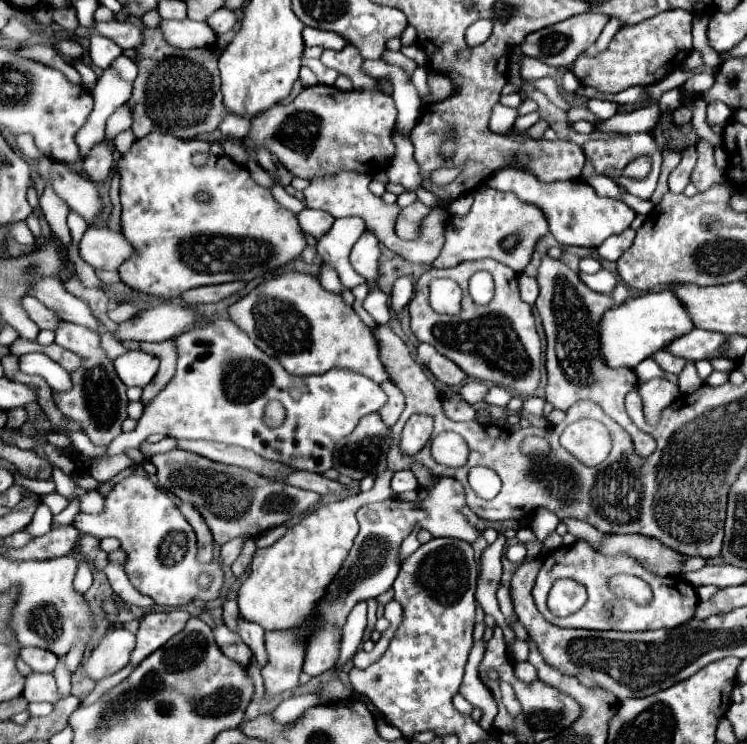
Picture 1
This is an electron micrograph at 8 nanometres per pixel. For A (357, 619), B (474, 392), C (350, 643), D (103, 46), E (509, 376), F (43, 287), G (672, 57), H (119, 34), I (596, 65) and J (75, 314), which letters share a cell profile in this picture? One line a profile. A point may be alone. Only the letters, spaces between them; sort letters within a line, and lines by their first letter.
A C
B
D
E
F J
G I
H

